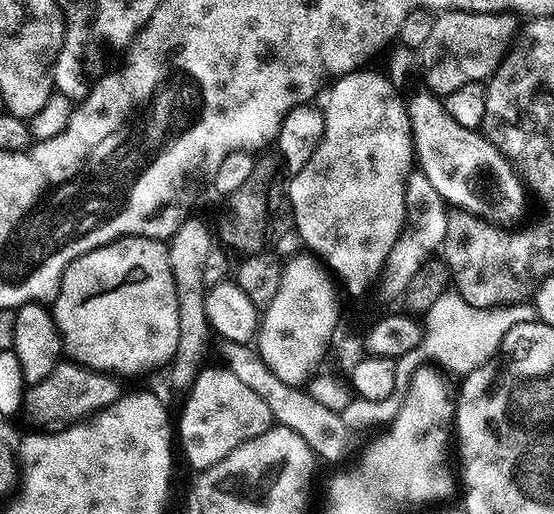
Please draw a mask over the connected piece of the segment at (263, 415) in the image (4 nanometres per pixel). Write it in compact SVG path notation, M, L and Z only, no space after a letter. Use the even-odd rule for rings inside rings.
M202 367L195 378L195 382L187 389L186 396L189 397L186 398L185 405L181 408L181 417L178 420L176 417L175 420L175 436L179 441L180 455L181 452L185 455L186 462L193 467L193 470L215 466L217 462L227 458L227 454L231 454L243 442L247 442L274 427L275 421L267 408L267 404L227 367Z

